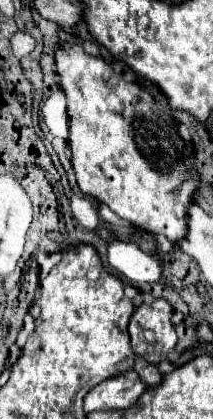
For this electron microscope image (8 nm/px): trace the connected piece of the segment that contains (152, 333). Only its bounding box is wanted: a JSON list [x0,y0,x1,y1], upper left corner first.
[129,299,177,363]

